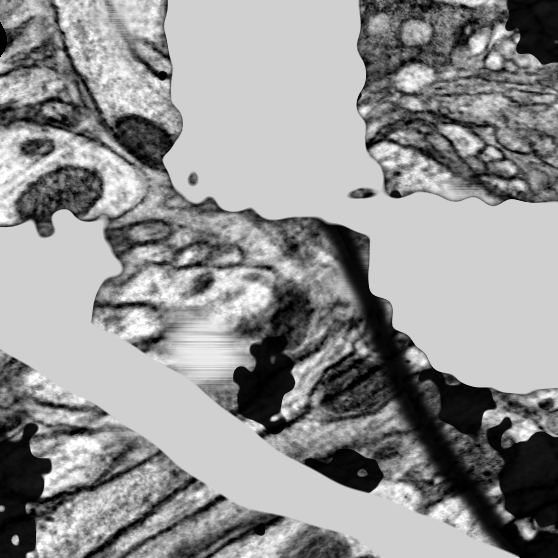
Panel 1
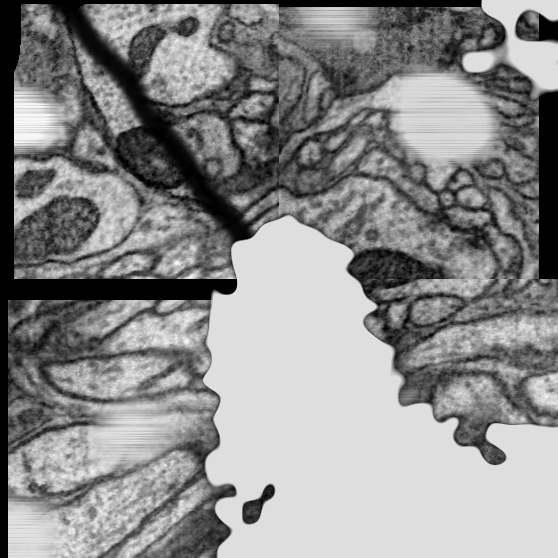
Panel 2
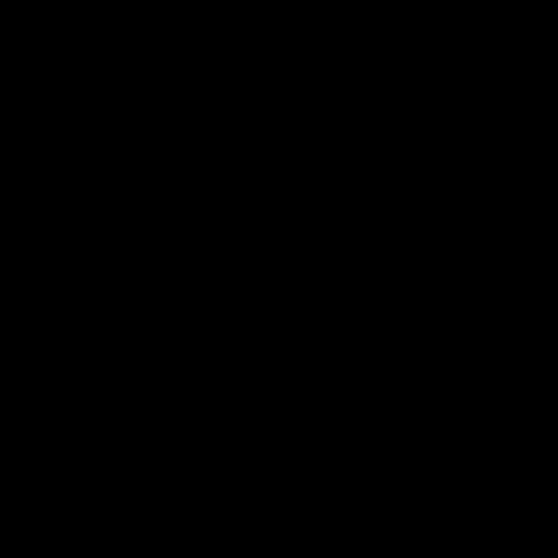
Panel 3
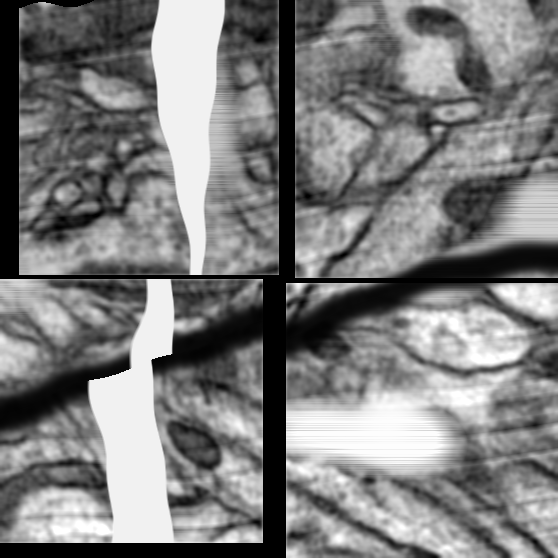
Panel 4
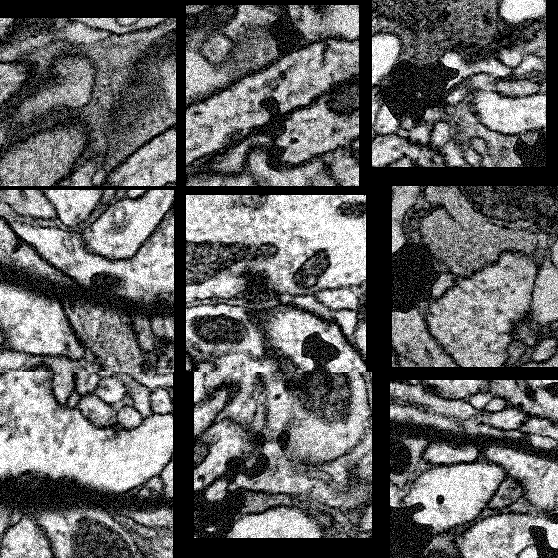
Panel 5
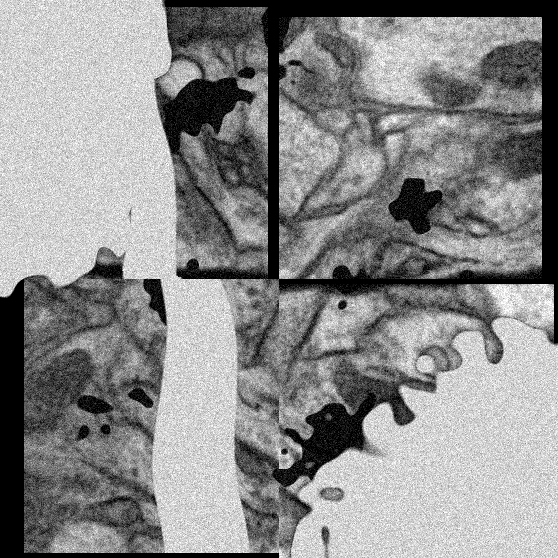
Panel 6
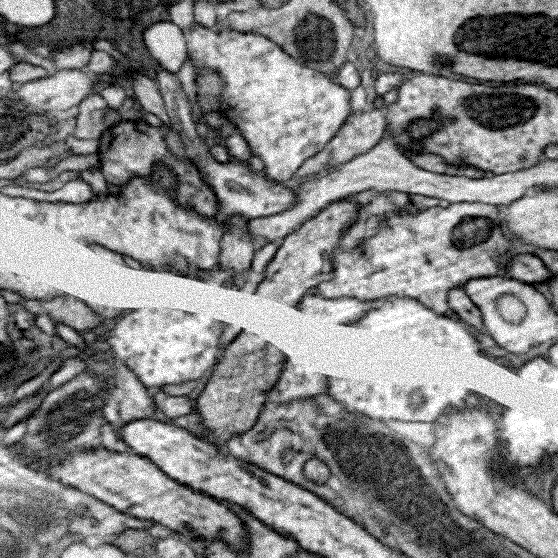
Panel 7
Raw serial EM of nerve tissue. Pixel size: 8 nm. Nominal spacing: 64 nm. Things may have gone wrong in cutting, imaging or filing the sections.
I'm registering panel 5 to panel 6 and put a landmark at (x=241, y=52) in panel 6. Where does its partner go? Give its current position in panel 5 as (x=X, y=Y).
(x=540, y=228)

